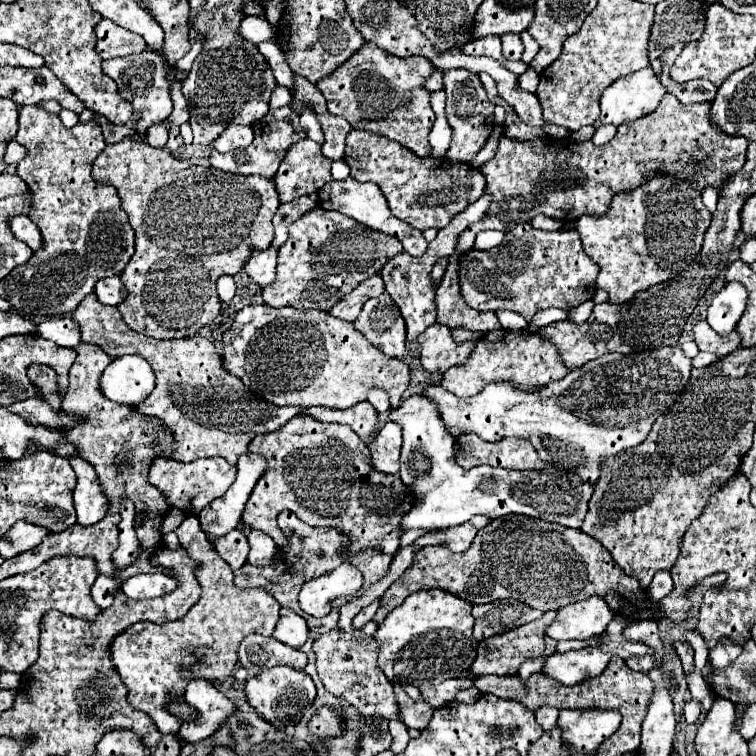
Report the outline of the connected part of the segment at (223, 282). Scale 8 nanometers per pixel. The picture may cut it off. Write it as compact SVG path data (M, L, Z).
M222 275L218 279L218 295L220 295L220 301L230 301L236 295L236 285L230 275Z

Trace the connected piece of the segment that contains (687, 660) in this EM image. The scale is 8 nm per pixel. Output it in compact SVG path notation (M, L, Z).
M674 641L674 651L678 653L682 665L684 665L684 673L692 673L694 671L694 649L686 643L686 641Z

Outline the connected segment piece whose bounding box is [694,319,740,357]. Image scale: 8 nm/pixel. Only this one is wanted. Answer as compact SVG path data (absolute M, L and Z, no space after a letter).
M702 319L694 325L694 341L698 343L700 351L716 353L718 357L728 355L740 347L740 337L738 337L736 329L734 329L734 333L728 333L726 337L722 337L722 335L714 333L714 329L710 329L706 319Z

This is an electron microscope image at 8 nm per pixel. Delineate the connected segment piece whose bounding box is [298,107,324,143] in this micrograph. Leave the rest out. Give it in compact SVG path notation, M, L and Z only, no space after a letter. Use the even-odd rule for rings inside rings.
M304 107L298 115L300 115L300 125L302 125L302 129L306 131L306 135L308 135L312 141L322 143L322 141L324 141L324 135L322 135L322 127L320 127L320 123L318 123L316 113L310 111L308 107Z

